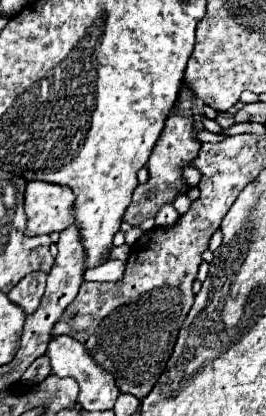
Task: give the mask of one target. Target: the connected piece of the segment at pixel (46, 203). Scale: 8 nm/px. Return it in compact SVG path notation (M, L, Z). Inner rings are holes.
M28 182L24 192L24 212L28 218L24 234L40 236L62 232L74 222L74 216L70 216L70 204L74 204L74 192L70 192L70 188L46 182Z

